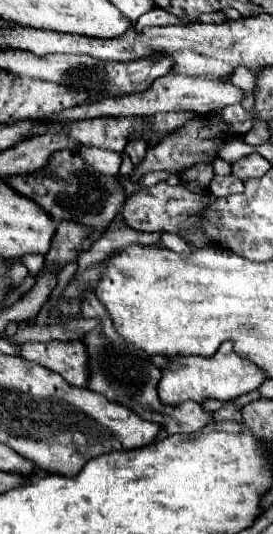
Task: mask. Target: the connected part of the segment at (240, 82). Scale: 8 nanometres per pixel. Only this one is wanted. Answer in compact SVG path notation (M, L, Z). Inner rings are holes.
M236 68L232 74L232 82L236 88L240 88L244 92L242 106L246 110L252 110L252 106L254 106L254 74L248 72L246 68Z

